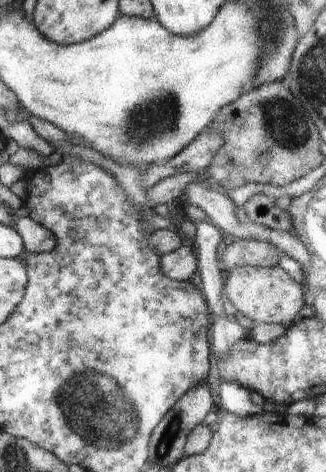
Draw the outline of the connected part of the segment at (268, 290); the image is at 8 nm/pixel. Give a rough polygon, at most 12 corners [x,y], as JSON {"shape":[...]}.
{"shape":[[279,265],[224,273],[224,299],[257,323],[291,325],[305,284]]}

